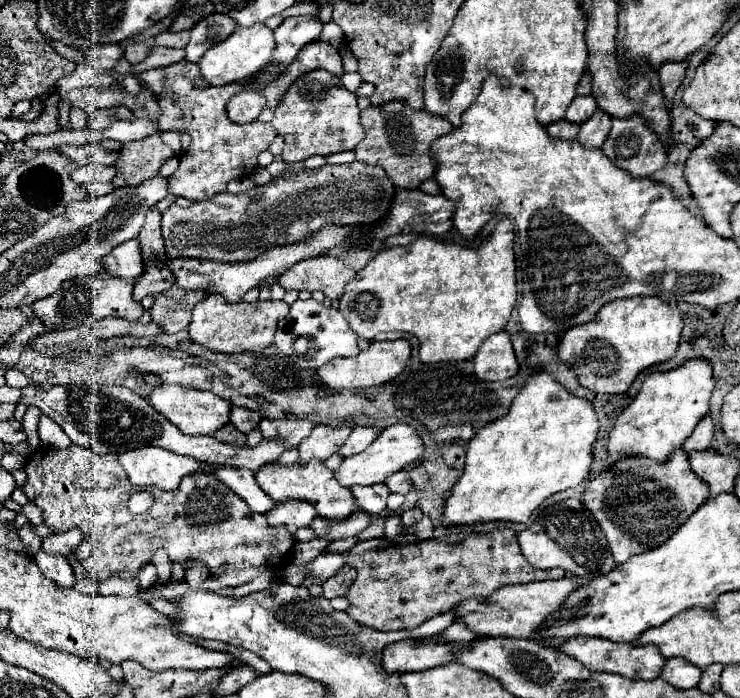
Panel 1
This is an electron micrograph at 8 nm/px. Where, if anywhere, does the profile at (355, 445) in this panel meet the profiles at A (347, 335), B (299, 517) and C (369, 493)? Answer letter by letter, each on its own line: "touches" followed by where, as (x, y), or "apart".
A: apart
B: apart
C: apart

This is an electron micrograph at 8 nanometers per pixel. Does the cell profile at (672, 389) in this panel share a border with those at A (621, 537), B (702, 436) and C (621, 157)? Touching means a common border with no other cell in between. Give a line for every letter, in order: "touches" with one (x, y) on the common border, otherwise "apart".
A: touches (648, 457)
B: touches (692, 430)
C: apart

